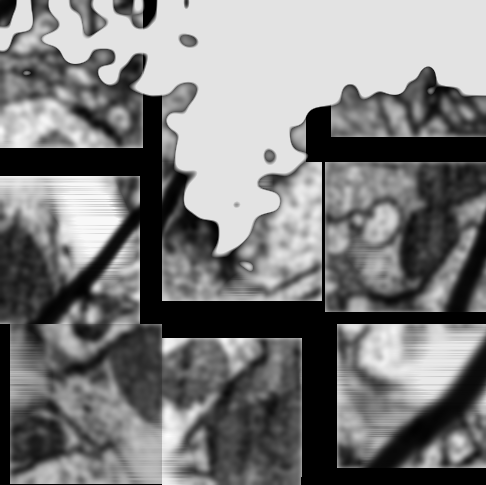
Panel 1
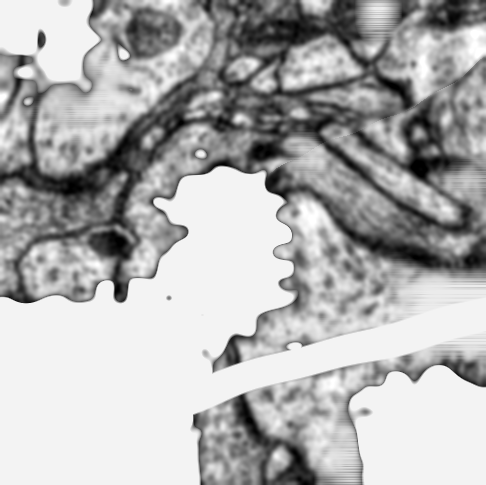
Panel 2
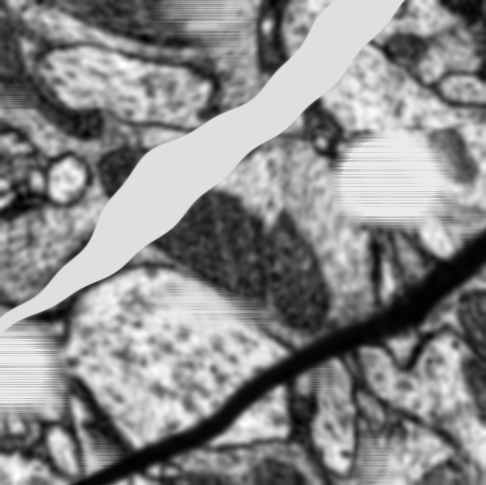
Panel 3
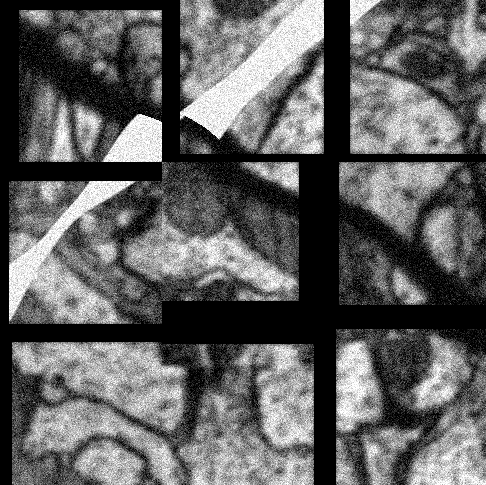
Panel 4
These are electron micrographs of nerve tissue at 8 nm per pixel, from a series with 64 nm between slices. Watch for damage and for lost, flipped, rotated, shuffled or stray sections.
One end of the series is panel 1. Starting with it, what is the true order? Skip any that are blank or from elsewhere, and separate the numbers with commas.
1, 4, 2, 3

